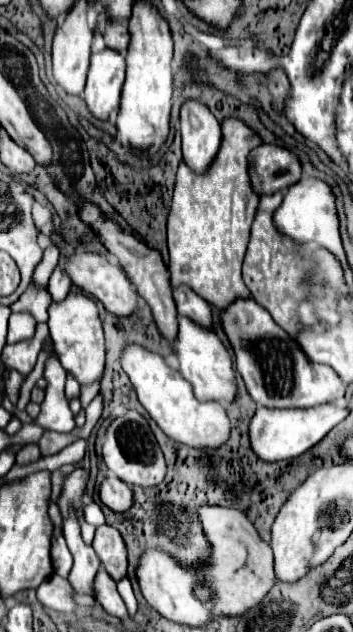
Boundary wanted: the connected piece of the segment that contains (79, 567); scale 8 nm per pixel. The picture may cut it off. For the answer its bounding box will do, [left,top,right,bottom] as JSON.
[63,516,101,598]

